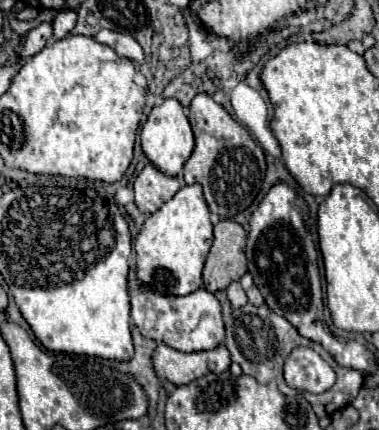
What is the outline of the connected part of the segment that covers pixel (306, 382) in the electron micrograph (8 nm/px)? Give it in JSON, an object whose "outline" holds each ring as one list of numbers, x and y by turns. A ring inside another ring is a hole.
{"outline":[[304,346,292,350,292,354,286,358,284,378,288,386,312,394,322,394,336,382,336,374,332,374,332,368,312,348]]}

